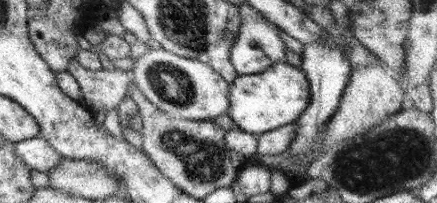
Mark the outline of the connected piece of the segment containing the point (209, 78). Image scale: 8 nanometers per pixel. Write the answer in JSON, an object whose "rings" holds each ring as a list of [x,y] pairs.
{"rings":[[[152,45],[148,52],[138,58],[130,73],[137,83],[139,92],[142,92],[150,103],[170,116],[194,121],[212,121],[214,117],[228,113],[229,83],[204,62],[180,57]]]}

